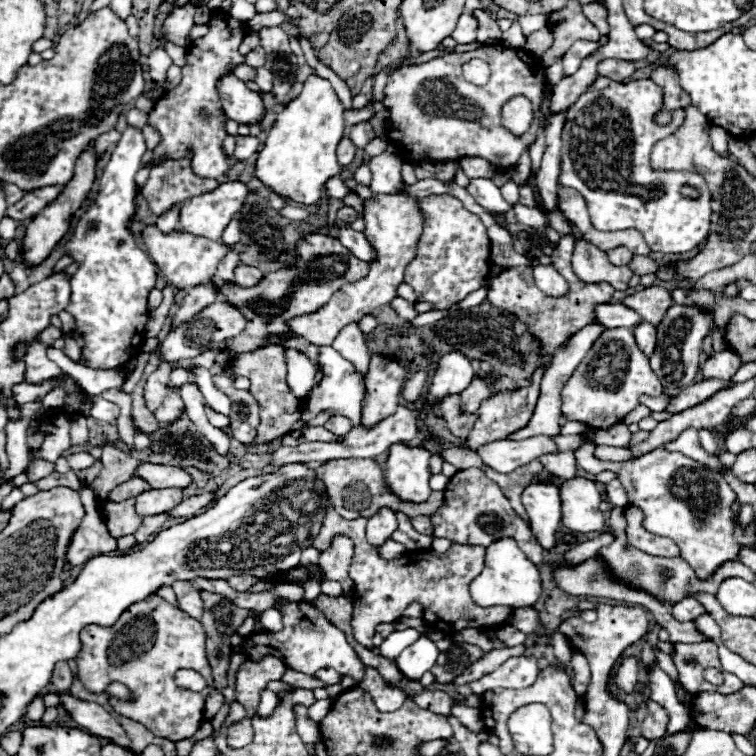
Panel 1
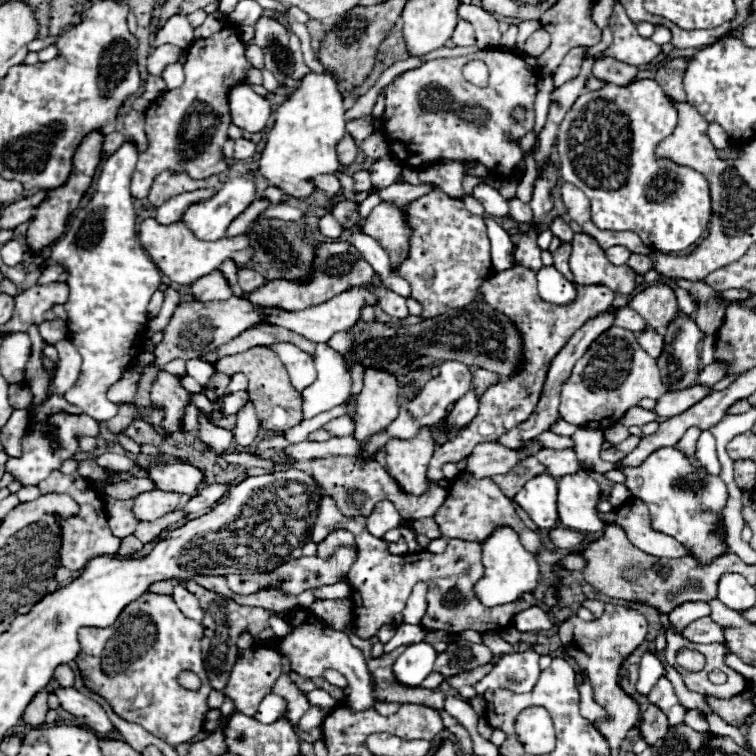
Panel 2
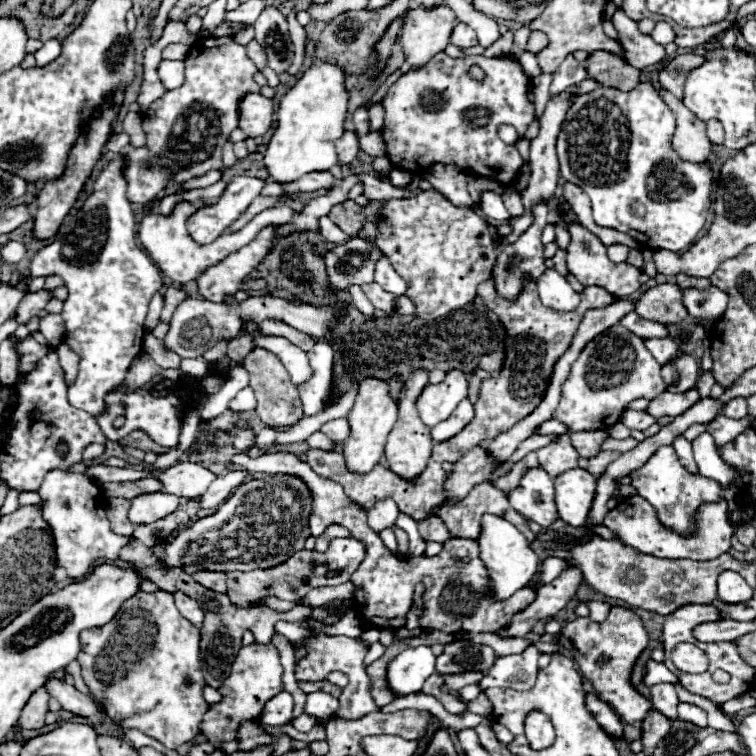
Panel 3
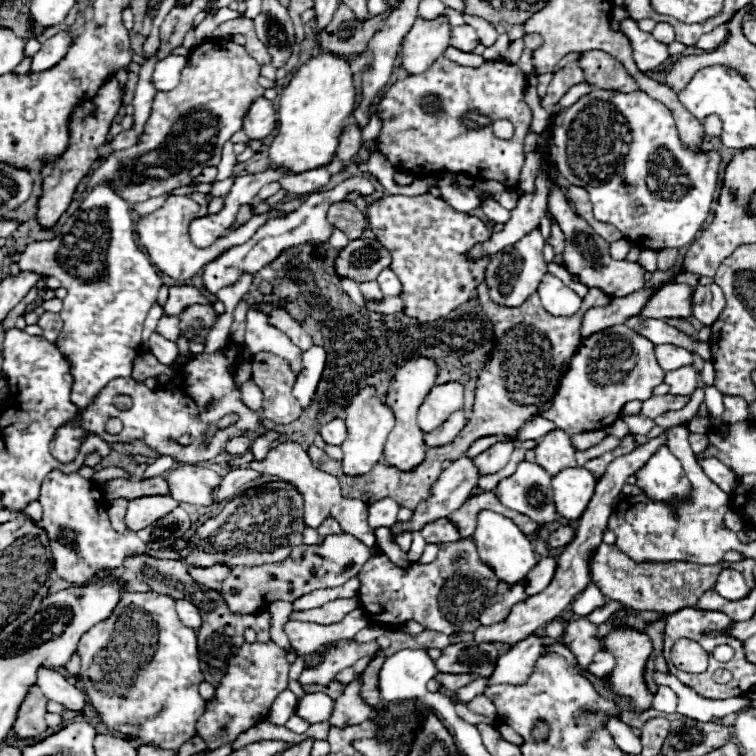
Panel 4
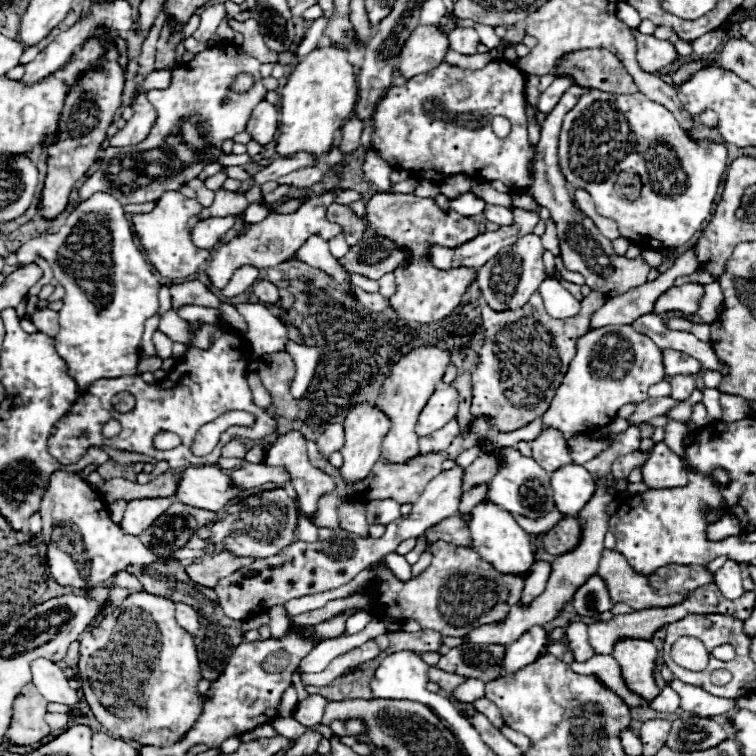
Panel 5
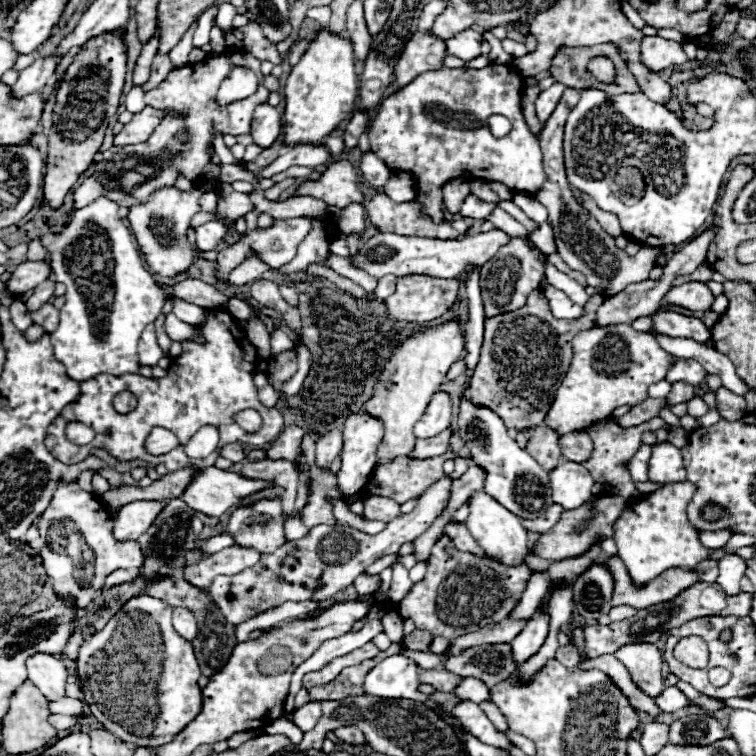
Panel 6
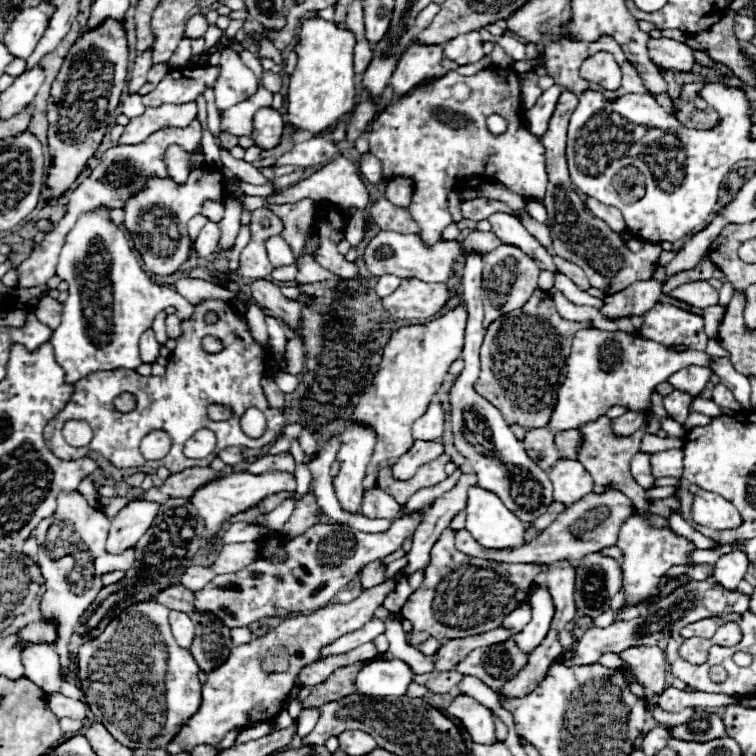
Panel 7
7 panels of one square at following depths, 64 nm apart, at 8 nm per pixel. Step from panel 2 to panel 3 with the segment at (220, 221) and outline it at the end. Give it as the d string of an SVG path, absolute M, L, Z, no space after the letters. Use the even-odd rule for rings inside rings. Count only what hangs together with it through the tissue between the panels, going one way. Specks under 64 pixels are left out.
M236 176L226 186L224 194L218 198L216 204L208 208L200 208L190 220L186 222L188 232L196 244L210 244L224 230L248 208L248 204L260 194L266 180L250 178L250 176Z

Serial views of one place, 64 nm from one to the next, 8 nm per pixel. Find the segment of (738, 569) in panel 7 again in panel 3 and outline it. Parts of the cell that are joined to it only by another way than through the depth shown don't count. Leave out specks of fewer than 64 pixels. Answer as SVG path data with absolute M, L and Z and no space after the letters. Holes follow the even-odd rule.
M724 570L724 574L720 574L716 588L718 588L718 598L728 602L728 604L748 602L752 598L752 592L754 592L754 588L750 588L746 584L746 580L732 570Z

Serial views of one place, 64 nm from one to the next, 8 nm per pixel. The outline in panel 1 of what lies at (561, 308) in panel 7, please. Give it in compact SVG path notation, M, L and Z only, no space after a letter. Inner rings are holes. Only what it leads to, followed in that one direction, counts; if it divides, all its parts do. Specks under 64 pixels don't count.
M542 264L534 266L534 280L538 288L544 290L544 294L548 296L564 296L568 292L566 280L552 266L542 266Z

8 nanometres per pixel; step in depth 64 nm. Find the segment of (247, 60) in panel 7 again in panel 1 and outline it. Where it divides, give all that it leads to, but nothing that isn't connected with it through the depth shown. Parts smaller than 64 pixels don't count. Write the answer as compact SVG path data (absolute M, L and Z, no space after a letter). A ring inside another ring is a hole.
M214 20L214 28L210 28L204 38L196 38L188 46L188 62L182 68L182 82L174 90L164 92L164 100L156 100L152 110L148 112L148 124L158 130L160 144L152 150L152 160L146 166L140 166L140 170L136 172L134 182L138 190L142 190L150 170L162 156L166 156L168 160L178 160L184 158L188 150L192 150L192 172L200 178L218 178L230 170L228 156L222 148L228 116L224 114L216 84L220 78L232 74L236 64L244 62L244 56L238 52L244 34L246 24L234 22L232 26L228 26L228 22L224 20Z

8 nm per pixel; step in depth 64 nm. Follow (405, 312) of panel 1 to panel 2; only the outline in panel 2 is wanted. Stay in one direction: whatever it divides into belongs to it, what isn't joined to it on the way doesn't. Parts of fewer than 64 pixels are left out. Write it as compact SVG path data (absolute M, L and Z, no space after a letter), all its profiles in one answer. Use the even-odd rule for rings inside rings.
M374 286L372 292L378 296L378 308L382 308L386 314L390 314L394 318L406 318L408 316L406 302L398 294L392 294L390 290L384 290L382 286Z

